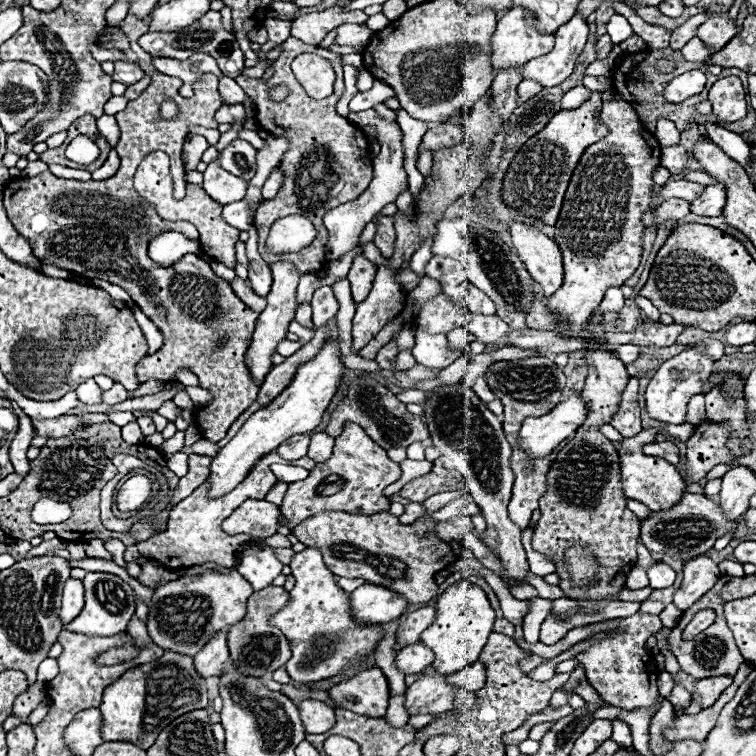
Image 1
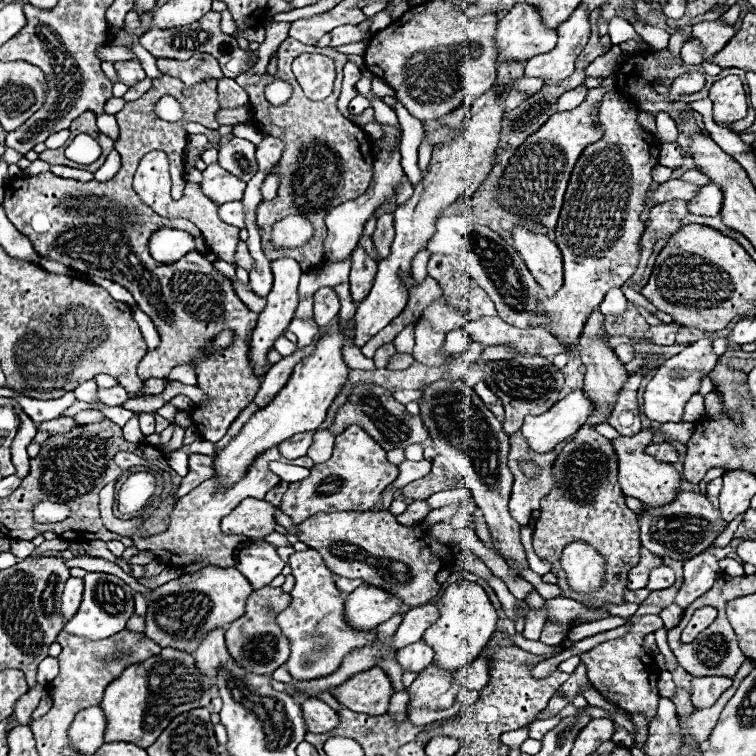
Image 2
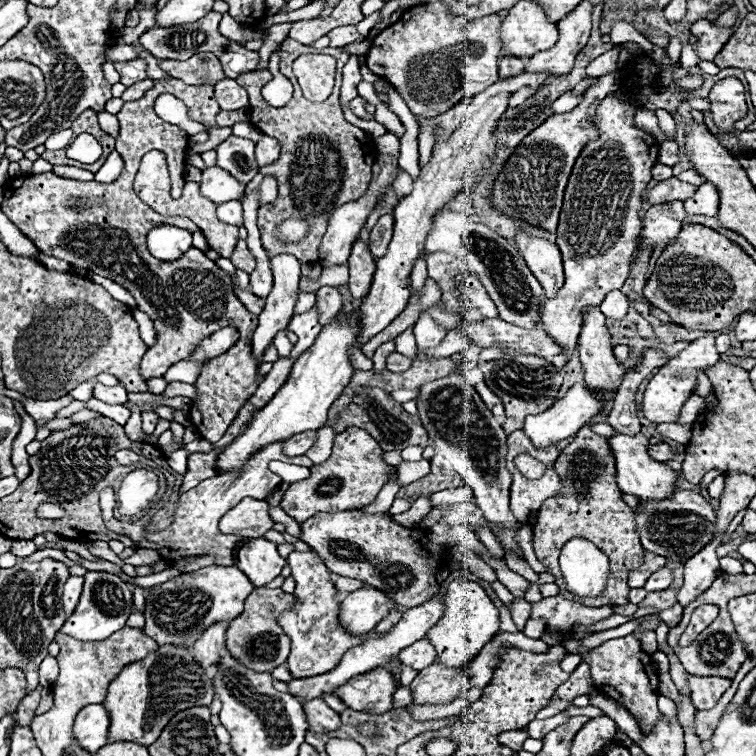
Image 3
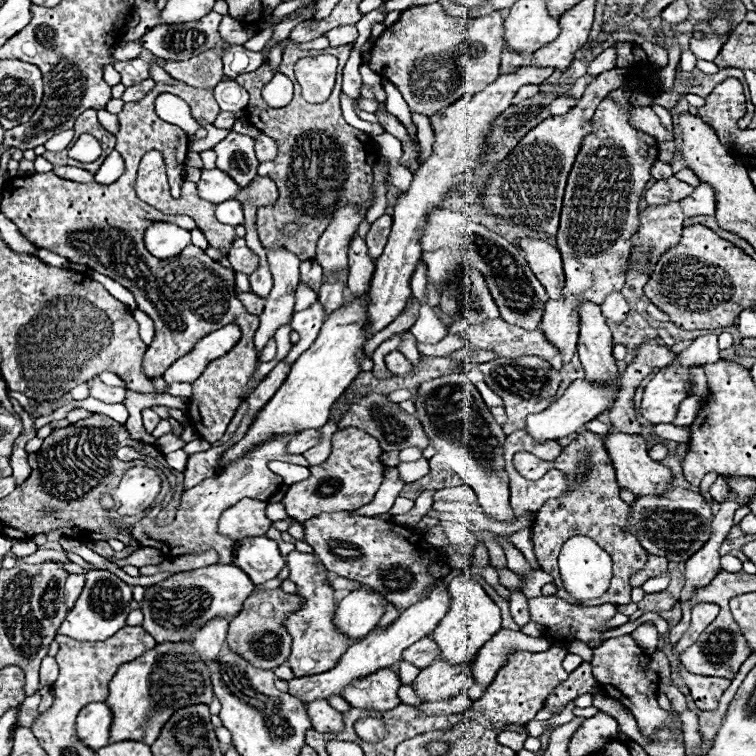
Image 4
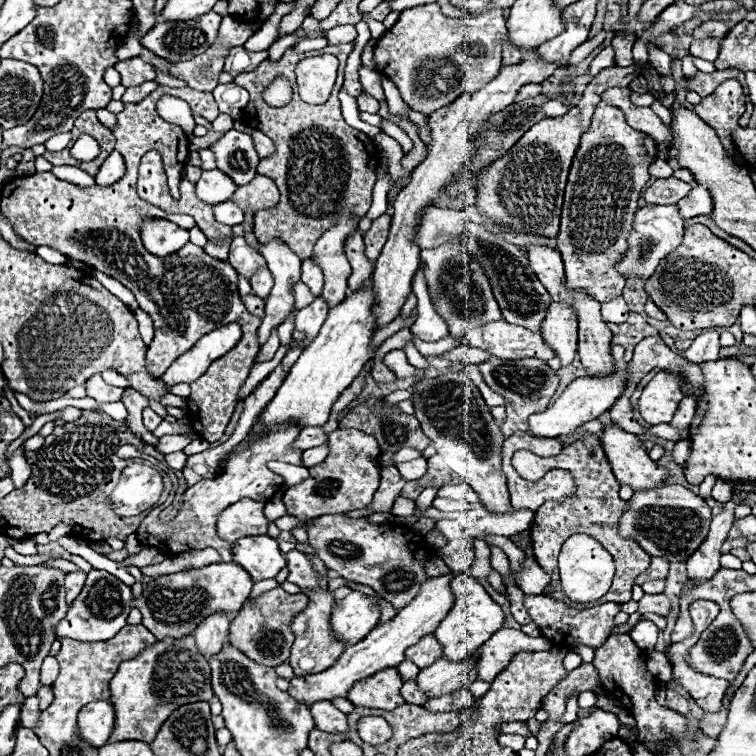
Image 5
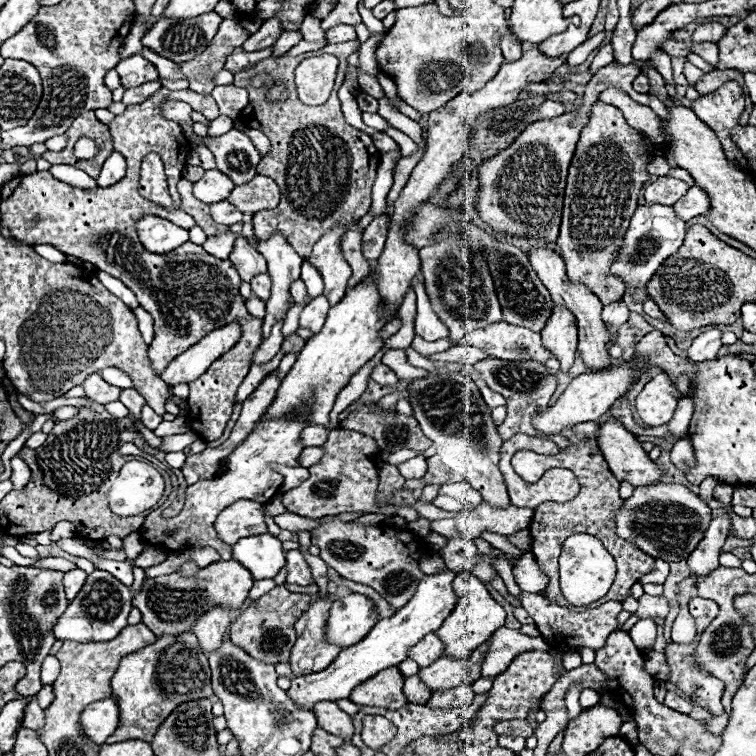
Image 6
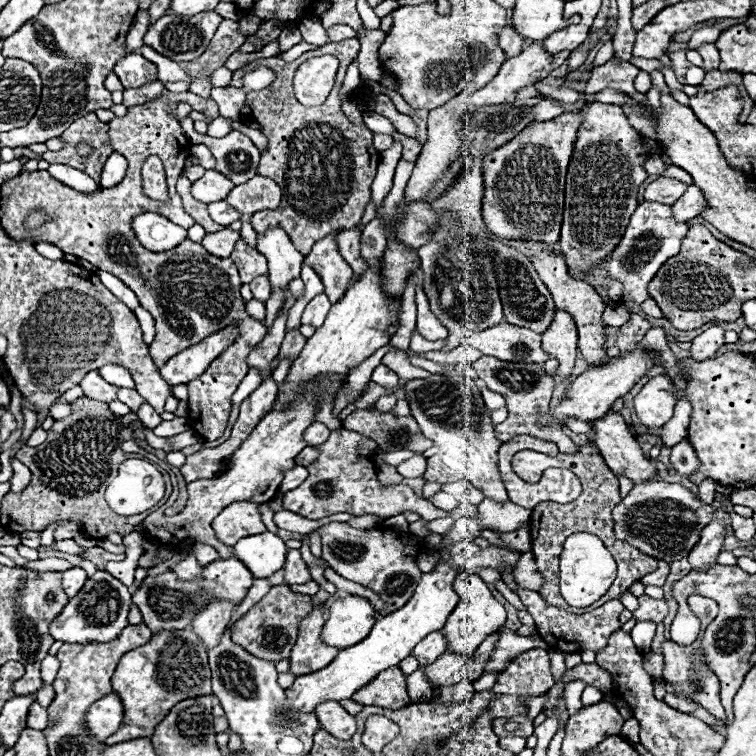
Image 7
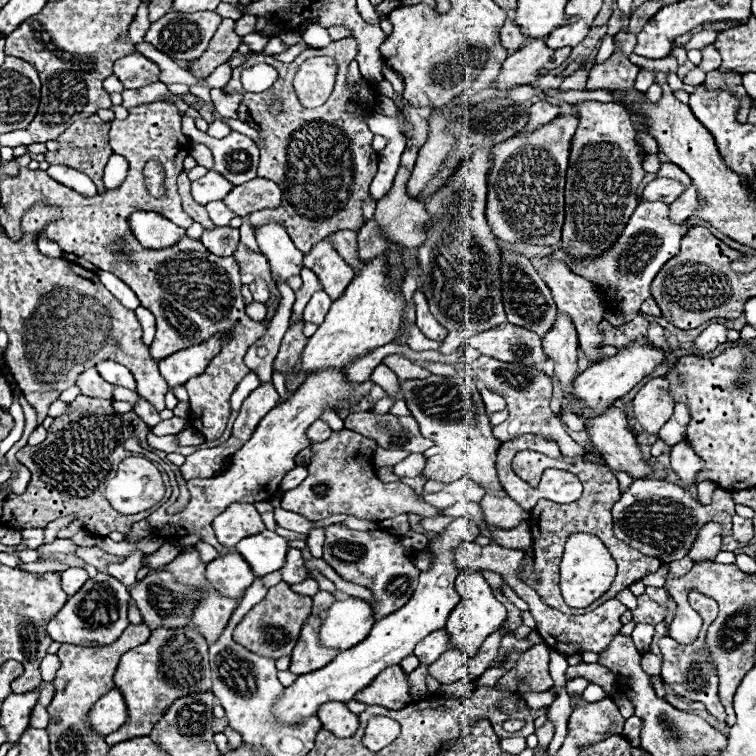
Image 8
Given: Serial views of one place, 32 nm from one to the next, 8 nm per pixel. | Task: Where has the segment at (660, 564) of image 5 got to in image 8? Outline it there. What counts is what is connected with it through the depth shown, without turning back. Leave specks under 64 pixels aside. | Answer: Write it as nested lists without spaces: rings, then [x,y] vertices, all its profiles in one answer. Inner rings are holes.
[[[662,562],[660,568],[655,573],[647,575],[641,581],[645,586],[664,587],[666,574],[667,564]]]

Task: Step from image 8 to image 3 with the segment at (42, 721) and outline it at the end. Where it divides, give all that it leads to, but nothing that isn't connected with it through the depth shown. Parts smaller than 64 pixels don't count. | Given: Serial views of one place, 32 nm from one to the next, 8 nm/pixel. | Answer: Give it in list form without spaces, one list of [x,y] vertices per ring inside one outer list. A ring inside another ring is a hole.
[[[38,686],[36,690],[32,690],[30,694],[26,694],[26,696],[20,700],[20,704],[18,704],[16,712],[14,712],[16,724],[20,724],[20,726],[30,726],[30,722],[32,722],[32,718],[34,718],[34,712],[36,712],[36,708],[38,708],[38,702],[40,702],[40,690],[42,690],[42,686]]]

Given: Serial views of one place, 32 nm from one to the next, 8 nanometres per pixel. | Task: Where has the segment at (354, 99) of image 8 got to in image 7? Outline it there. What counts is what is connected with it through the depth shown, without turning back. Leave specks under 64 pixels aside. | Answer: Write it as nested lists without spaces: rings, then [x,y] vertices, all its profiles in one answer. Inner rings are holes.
[[[340,42],[322,46],[322,54],[332,54],[340,60],[338,78],[330,98],[324,106],[302,106],[292,90],[292,78],[296,66],[306,58],[300,54],[296,60],[286,62],[280,56],[260,58],[252,62],[252,70],[266,66],[276,74],[270,88],[260,92],[248,92],[246,110],[240,110],[240,121],[258,122],[260,132],[268,138],[268,150],[262,152],[258,174],[268,176],[282,188],[282,202],[276,210],[262,210],[252,214],[252,226],[258,234],[264,234],[268,226],[282,226],[296,250],[308,256],[314,242],[338,228],[356,228],[370,204],[370,186],[376,176],[380,152],[372,146],[372,132],[364,126],[354,126],[342,112],[342,100],[338,90],[342,86],[350,56],[356,56],[360,42]]]

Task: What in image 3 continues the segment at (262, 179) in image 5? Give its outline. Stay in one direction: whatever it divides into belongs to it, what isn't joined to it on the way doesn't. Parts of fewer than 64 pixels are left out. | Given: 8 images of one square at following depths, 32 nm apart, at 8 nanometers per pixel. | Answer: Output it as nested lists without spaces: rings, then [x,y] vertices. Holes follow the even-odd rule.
[[[266,176],[258,188],[258,194],[260,194],[260,204],[266,204],[266,202],[272,202],[276,200],[276,194],[278,194],[278,182],[276,178],[270,178]]]

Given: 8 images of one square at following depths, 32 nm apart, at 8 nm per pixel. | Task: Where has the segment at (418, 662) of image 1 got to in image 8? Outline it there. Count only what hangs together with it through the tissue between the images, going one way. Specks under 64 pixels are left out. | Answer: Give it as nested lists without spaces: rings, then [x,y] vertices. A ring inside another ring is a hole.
[[[436,630],[432,634],[428,634],[412,652],[420,664],[432,664],[436,658],[440,658],[440,654],[448,650],[448,634],[444,630]]]

